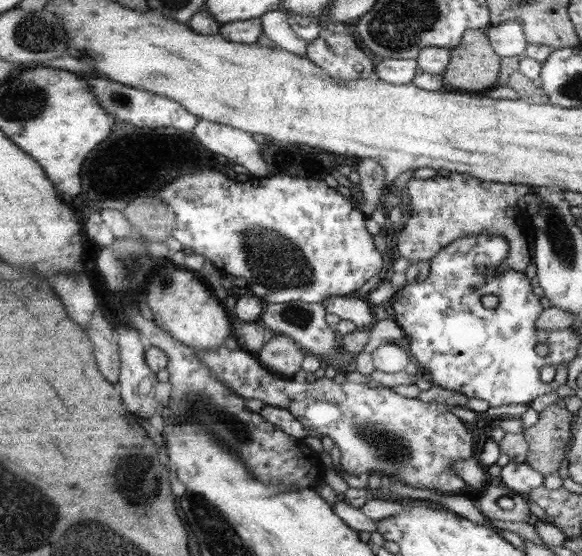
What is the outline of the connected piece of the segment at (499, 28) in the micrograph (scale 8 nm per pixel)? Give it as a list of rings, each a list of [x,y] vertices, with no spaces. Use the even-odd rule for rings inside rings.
[[[504,22],[495,26],[490,25],[485,32],[496,54],[505,58],[525,55],[528,43],[522,24]]]

